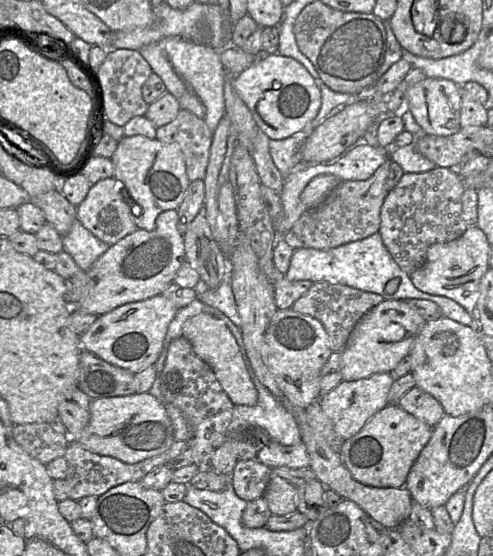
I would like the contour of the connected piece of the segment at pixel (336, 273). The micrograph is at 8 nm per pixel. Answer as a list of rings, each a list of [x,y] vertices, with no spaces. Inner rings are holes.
[[[379,232],[362,240],[346,243],[344,245],[318,250],[313,248],[295,249],[290,265],[284,277],[289,281],[309,280],[313,283],[329,282],[340,283],[361,291],[381,295],[385,300],[425,299],[436,303],[441,309],[443,317],[448,317],[463,325],[475,324],[475,315],[468,312],[454,300],[445,296],[432,295],[418,290],[405,273],[393,260],[385,247]],[[398,278],[400,280],[396,292],[386,293],[386,284]]]

